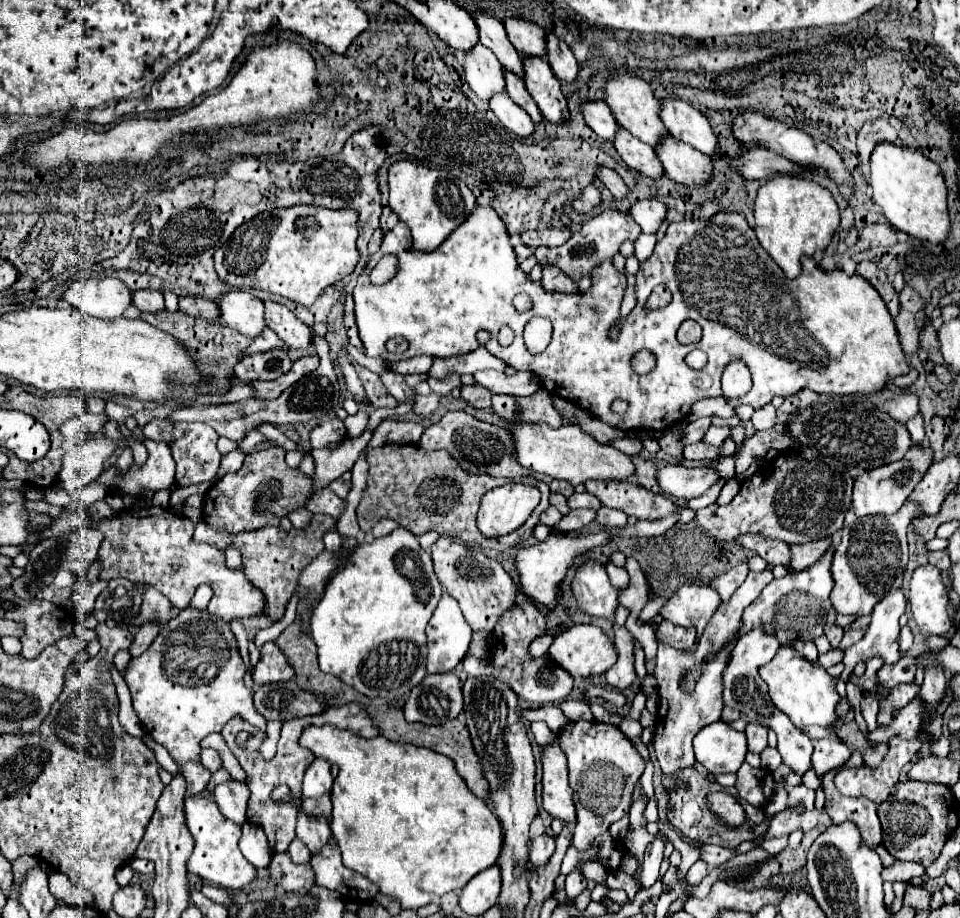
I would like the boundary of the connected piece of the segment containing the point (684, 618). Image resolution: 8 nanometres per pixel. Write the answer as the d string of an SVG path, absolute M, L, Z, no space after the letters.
M683 585L659 609L659 617L681 627L695 627L701 633L719 603L721 599L711 587Z

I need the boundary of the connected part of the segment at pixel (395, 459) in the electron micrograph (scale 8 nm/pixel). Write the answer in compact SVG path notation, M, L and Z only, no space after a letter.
M383 445L371 449L367 453L367 461L369 461L367 487L357 507L357 521L365 533L369 533L379 519L389 517L407 531L411 531L415 537L421 537L423 533L435 529L441 535L455 537L457 541L469 547L505 551L529 541L533 535L533 527L539 521L539 515L549 507L547 499L551 491L549 485L541 483L539 485L541 503L535 507L531 517L519 529L515 529L515 533L507 533L503 537L483 537L483 533L479 533L475 525L483 495L489 489L509 483L513 479L495 479L487 477L485 473L481 475L467 473L447 451L425 451L421 445Z

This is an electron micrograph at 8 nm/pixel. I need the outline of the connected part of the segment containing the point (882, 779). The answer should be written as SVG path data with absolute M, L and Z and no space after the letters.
M891 737L891 739L889 739L889 753L885 755L885 759L883 759L875 769L871 769L871 767L867 767L867 765L861 765L861 767L841 767L841 769L837 771L837 775L835 775L833 781L835 781L837 789L845 796L867 797L867 799L871 799L871 801L875 801L875 803L881 803L881 801L885 801L885 799L891 795L891 791L895 789L895 783L899 781L899 771L901 771L901 767L907 765L907 763L911 763L911 757L915 757L915 753L919 753L921 745L923 745L923 741L919 741L919 739L903 741L903 739L899 739L899 737Z

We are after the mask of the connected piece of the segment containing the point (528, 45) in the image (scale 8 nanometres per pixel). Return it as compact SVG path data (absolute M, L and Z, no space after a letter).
M507 17L503 25L507 31L507 37L511 39L513 47L519 53L531 55L531 57L547 57L545 31L539 25L535 25L533 21L515 19L515 17Z

